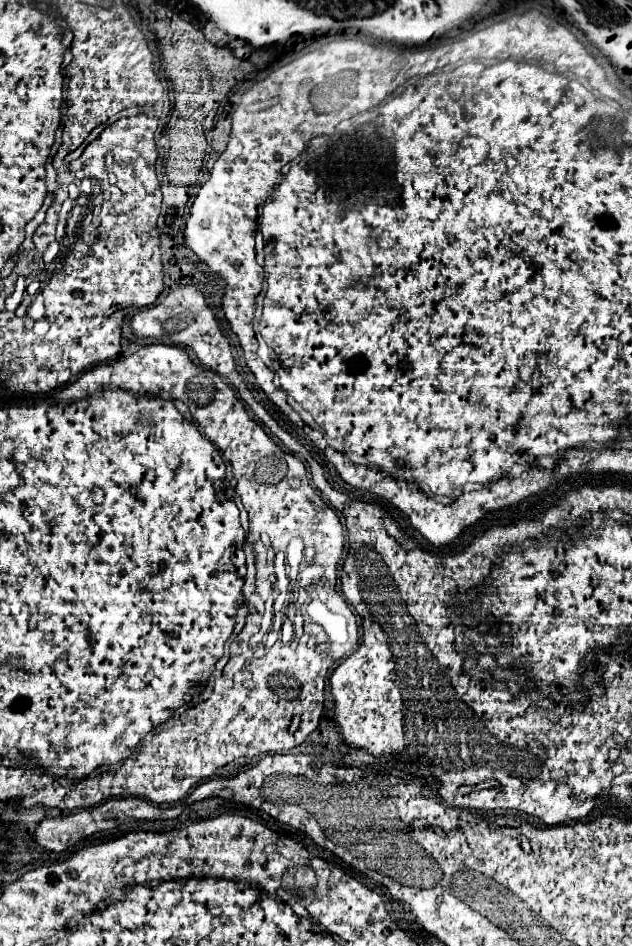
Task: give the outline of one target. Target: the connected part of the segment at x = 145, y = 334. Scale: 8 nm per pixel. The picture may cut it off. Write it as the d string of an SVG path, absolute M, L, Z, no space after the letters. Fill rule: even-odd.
M182 286L174 292L170 292L160 302L136 312L130 318L130 330L138 338L154 338L162 344L180 346L186 352L190 352L208 370L214 370L220 376L228 376L230 380L236 378L236 368L234 368L230 344L222 336L212 310L204 302L204 296L200 294L200 290L196 286Z

